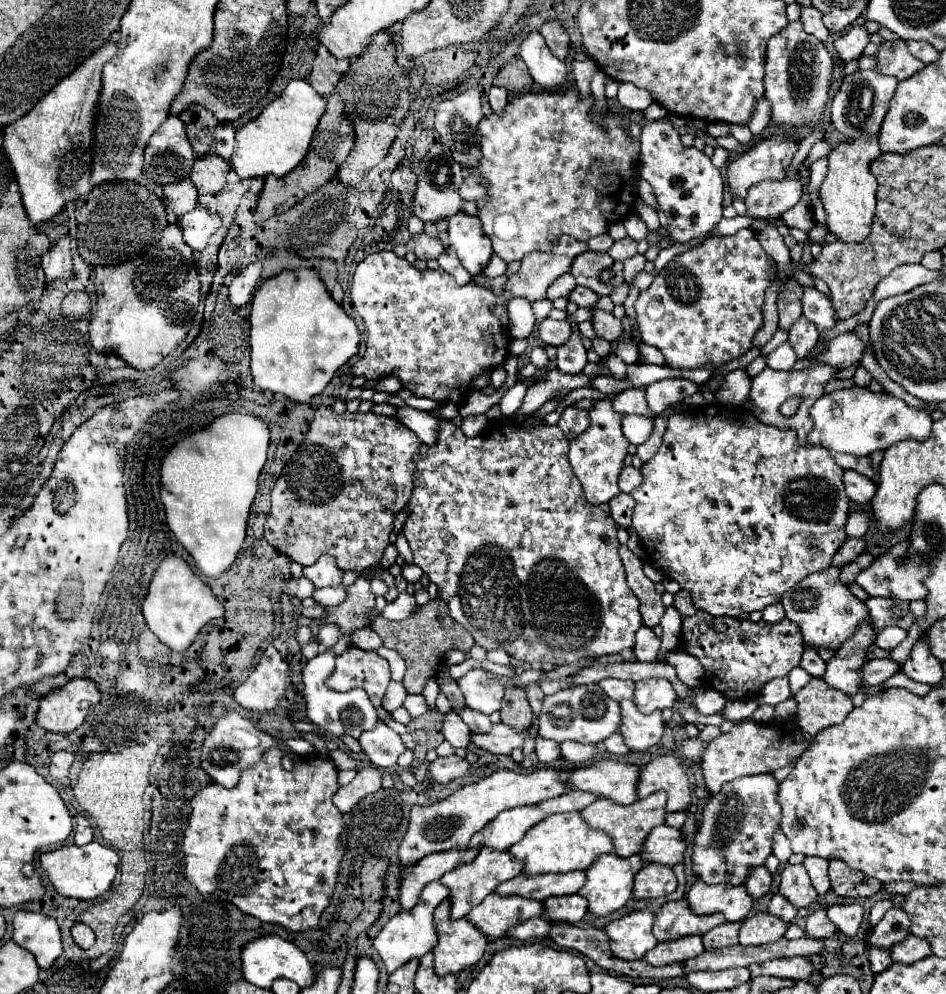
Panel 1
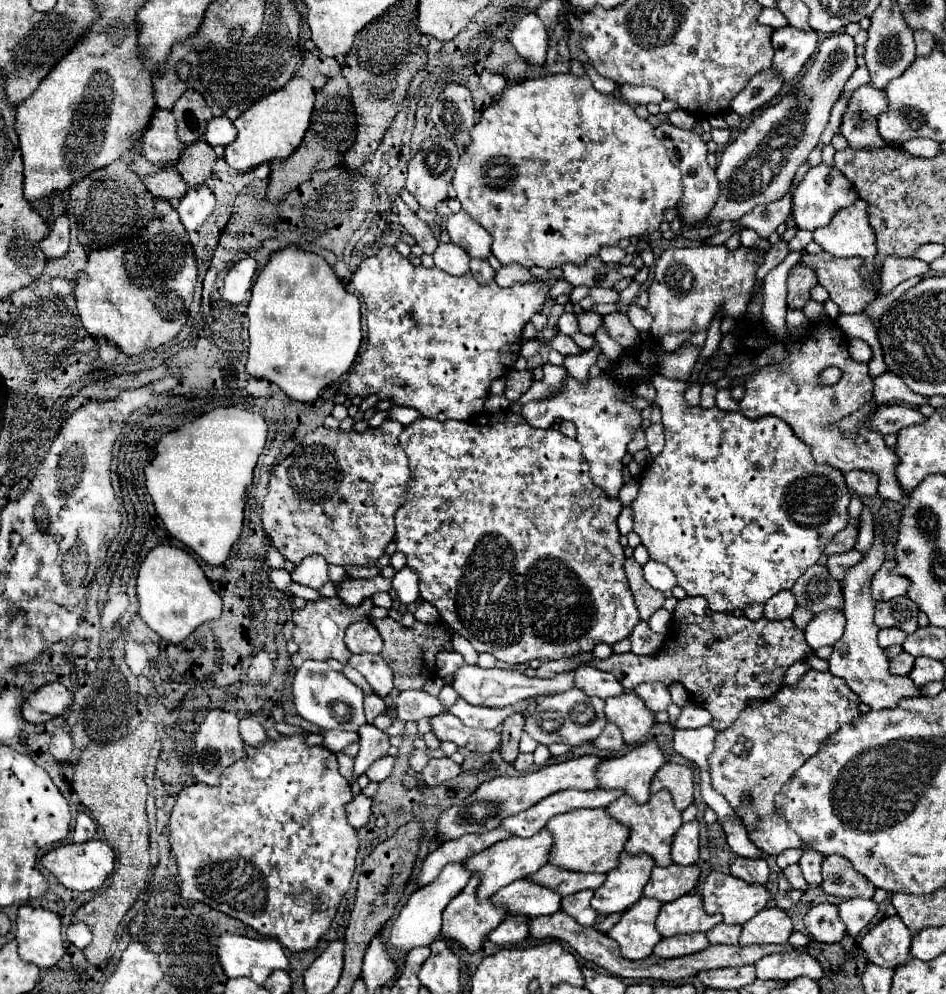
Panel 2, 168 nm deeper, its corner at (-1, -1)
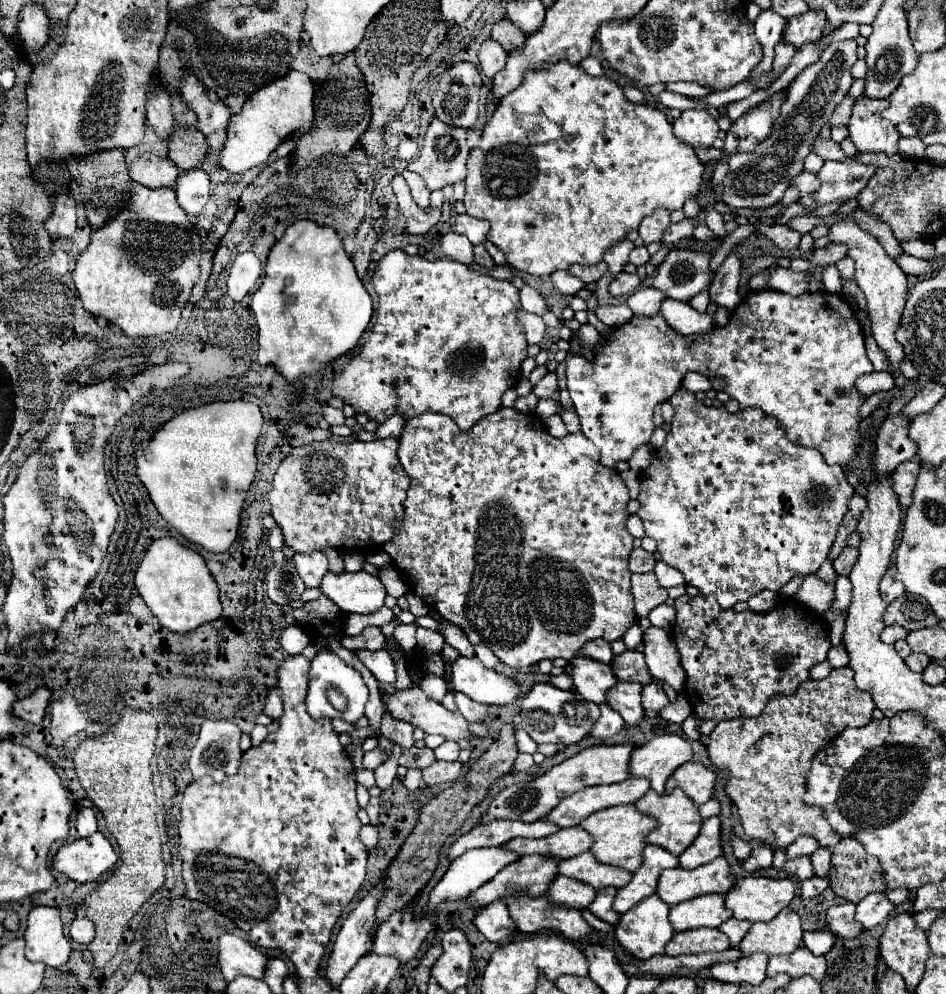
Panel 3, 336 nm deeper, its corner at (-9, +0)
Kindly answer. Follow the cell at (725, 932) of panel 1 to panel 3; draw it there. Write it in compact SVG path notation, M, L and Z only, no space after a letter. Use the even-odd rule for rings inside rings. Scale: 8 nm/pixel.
M728 919L728 921L724 921L722 925L720 925L720 931L722 933L726 933L728 935L728 939L730 939L730 943L736 947L736 945L740 945L740 941L744 939L744 935L748 933L748 929L752 927L752 923L748 923L748 921L738 921L738 919Z

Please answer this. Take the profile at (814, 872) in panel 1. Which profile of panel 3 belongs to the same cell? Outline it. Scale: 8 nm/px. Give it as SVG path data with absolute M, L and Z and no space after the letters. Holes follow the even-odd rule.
M826 847L816 849L816 851L810 855L810 859L812 859L812 865L814 865L816 875L818 875L818 877L826 877L828 871L830 871L830 849L826 849Z

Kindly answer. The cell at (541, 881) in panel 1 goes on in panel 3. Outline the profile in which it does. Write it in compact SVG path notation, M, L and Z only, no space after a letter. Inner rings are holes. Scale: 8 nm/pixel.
M586 851L578 857L570 857L560 861L560 875L584 881L596 889L602 887L624 887L630 879L630 871L622 871L614 865L604 865L594 859L592 851Z

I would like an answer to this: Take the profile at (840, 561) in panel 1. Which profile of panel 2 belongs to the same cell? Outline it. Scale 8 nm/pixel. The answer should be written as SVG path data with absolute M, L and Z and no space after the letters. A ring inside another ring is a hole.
M848 524L842 532L838 532L838 534L832 538L832 542L828 544L828 548L826 548L824 554L820 556L818 564L826 564L828 556L832 556L832 554L840 554L840 552L852 550L854 544L856 544L856 540L858 540L858 528L852 526L852 524Z

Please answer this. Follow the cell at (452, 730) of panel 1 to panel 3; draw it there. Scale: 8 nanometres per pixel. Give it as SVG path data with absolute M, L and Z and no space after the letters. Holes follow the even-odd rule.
M444 741L440 747L434 749L436 759L444 759L444 761L458 759L458 753L460 753L460 747L458 747L456 741Z

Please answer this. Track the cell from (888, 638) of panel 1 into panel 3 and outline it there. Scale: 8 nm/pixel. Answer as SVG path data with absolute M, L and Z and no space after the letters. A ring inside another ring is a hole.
M890 625L890 627L884 627L884 629L882 629L880 639L882 639L884 643L896 643L898 639L906 639L906 635L908 635L908 631L906 631L904 627L900 627L900 625Z

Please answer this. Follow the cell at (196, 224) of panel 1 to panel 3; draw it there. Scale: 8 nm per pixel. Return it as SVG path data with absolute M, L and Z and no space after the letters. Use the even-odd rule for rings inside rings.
M188 169L178 173L174 185L178 205L188 213L192 221L198 217L204 203L208 201L208 189L210 189L210 179L204 173L204 169Z

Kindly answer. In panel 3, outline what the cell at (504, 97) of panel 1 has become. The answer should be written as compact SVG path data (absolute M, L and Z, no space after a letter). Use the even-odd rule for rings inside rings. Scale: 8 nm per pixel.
M490 37L482 43L482 47L478 51L478 59L480 59L482 73L488 77L494 77L506 65L506 51L504 51L504 47L500 47L500 43L494 43L494 39Z

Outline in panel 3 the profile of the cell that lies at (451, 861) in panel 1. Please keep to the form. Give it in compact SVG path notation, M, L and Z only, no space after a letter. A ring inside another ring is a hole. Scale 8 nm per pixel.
M510 819L482 823L482 825L476 825L474 829L470 829L468 833L464 833L462 837L458 837L454 841L454 845L450 847L450 859L456 859L470 849L504 845L514 837L530 837L530 839L548 837L556 829L560 829L560 827L556 827L554 823L548 823L548 819L538 819L536 823L510 821Z

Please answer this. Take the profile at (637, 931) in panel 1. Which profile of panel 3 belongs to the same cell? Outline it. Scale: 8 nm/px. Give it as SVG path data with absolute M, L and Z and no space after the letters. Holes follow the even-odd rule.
M650 895L620 917L616 927L618 943L636 959L662 955L674 929L668 921L668 903L658 895Z

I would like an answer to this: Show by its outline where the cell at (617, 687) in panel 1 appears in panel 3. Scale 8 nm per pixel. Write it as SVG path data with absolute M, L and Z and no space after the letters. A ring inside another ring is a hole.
M574 655L570 661L572 665L572 679L574 687L586 701L604 703L606 691L616 685L616 677L612 675L610 665L600 663L596 659L584 659L584 655Z

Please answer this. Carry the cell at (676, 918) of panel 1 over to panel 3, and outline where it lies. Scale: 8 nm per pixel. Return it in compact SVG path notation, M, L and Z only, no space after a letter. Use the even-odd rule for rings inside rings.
M700 895L670 907L670 923L676 931L698 927L720 927L732 911L724 905L724 895Z

